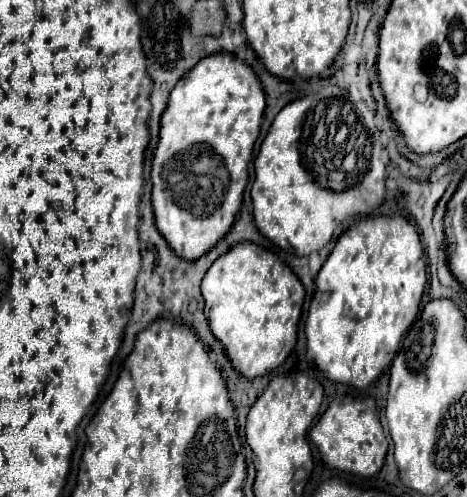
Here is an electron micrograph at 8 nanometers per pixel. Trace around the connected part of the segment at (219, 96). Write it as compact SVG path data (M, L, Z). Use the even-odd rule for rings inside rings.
M230 53L204 57L172 89L168 109L160 119L160 141L154 151L152 207L158 231L178 257L190 261L202 257L232 227L242 205L242 193L248 185L248 163L260 135L264 109L266 95L254 69Z

